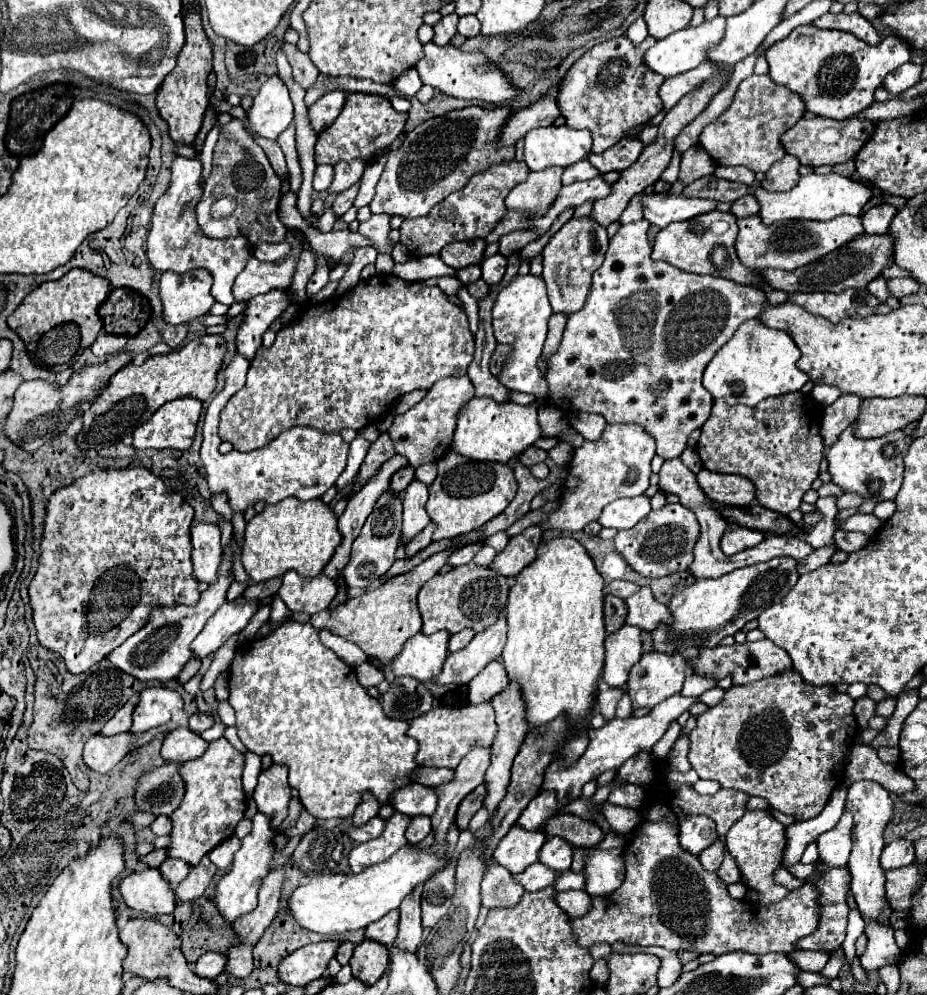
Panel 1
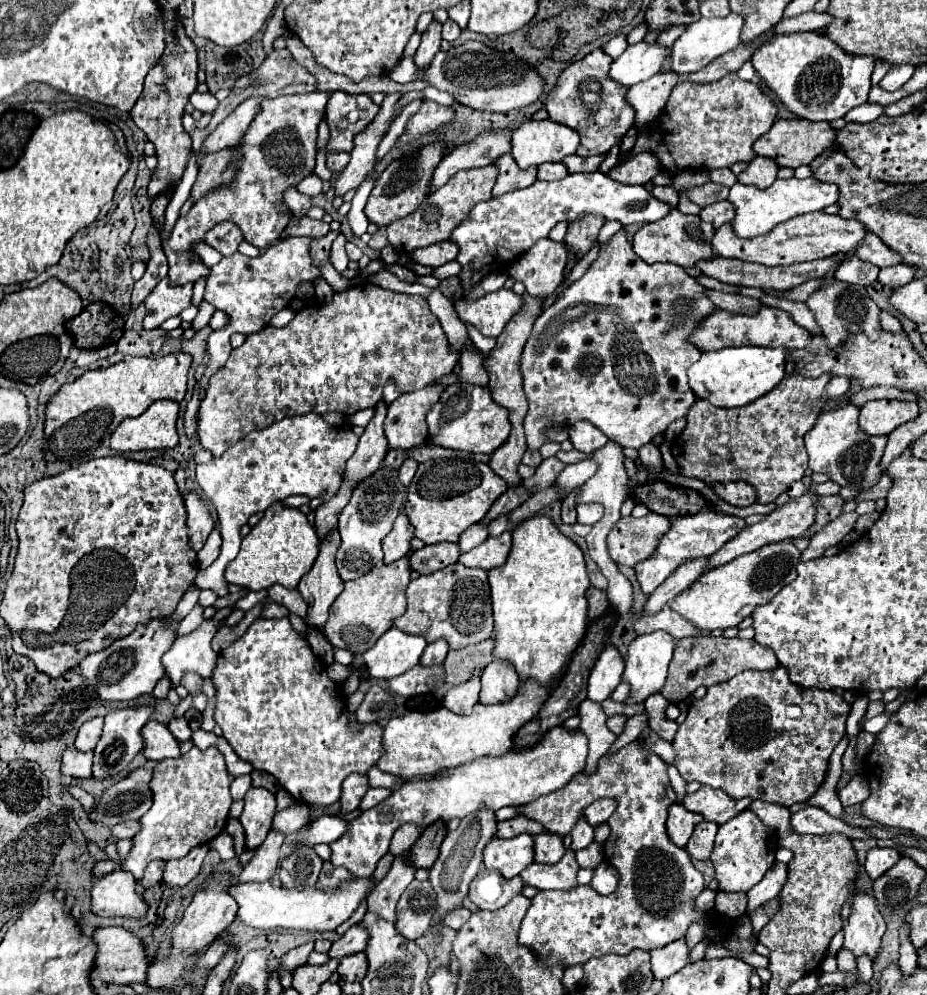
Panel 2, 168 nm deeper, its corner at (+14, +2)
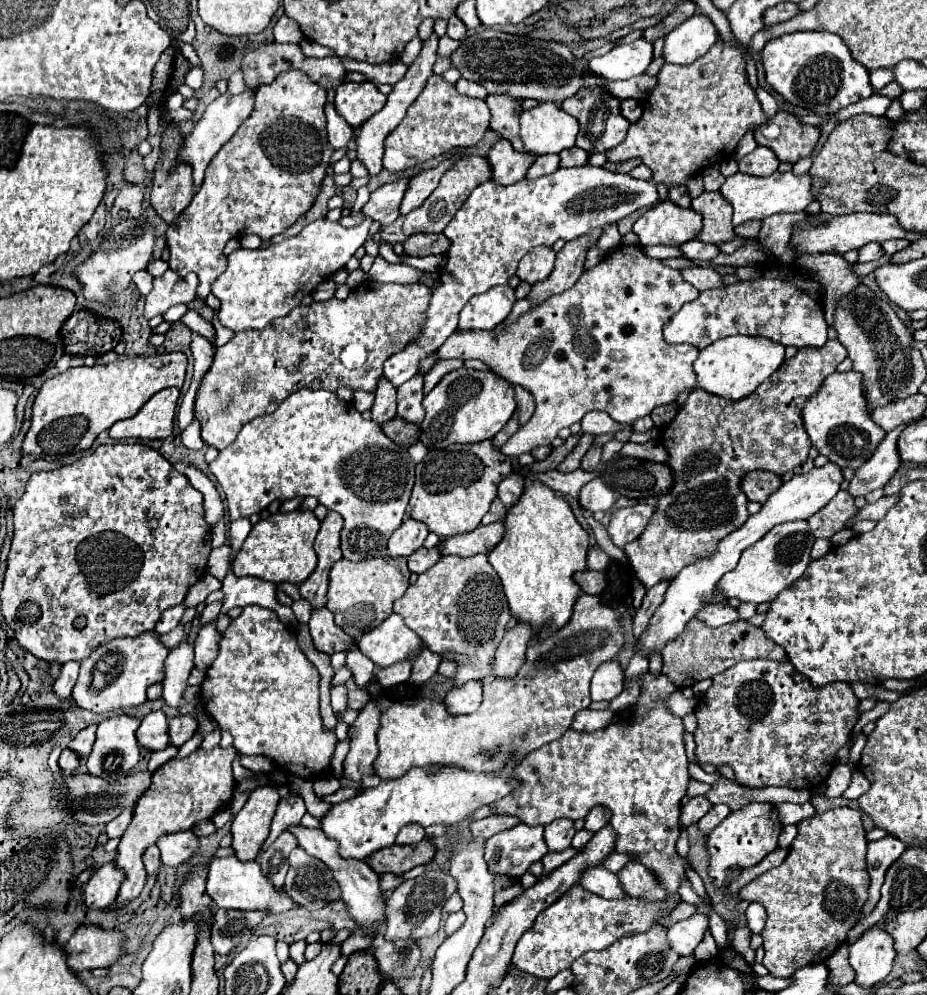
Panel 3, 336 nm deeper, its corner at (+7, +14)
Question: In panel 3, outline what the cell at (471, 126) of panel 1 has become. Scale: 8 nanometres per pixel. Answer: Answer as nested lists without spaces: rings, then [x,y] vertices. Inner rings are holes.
[[[400,178],[396,182],[388,182],[380,186],[378,190],[370,194],[370,200],[364,206],[362,214],[370,216],[372,220],[380,222],[382,226],[392,224],[400,216],[400,204],[408,190],[408,184],[410,184],[410,178]]]

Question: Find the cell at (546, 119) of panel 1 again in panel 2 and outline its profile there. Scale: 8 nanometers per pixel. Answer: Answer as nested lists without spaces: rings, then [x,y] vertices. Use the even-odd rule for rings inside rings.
[[[485,130],[471,144],[455,148],[443,158],[435,168],[429,182],[429,194],[439,190],[453,174],[467,168],[481,168],[493,164],[501,154],[511,150],[511,132],[509,130]]]

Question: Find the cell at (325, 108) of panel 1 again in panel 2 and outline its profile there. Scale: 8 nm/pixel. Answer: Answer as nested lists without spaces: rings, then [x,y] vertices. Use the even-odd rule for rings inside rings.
[[[313,92],[261,102],[255,122],[249,126],[247,134],[243,134],[241,144],[233,146],[233,164],[237,166],[235,178],[229,184],[199,198],[185,216],[179,216],[169,238],[161,240],[163,252],[169,260],[171,286],[183,286],[209,276],[207,266],[189,258],[189,254],[195,254],[193,244],[203,242],[205,232],[209,232],[219,222],[237,224],[243,232],[243,238],[259,250],[265,250],[279,238],[291,218],[275,204],[283,202],[283,192],[287,188],[297,186],[301,178],[313,174],[317,126],[325,116],[327,98],[329,96],[325,92]]]

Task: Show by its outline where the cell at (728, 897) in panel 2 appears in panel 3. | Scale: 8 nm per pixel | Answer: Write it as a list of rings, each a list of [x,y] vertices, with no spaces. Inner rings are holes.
[[[834,808],[824,814],[800,820],[796,828],[798,834],[790,846],[786,860],[778,868],[768,870],[738,892],[740,900],[760,902],[766,908],[768,920],[760,934],[766,952],[764,966],[772,976],[780,978],[788,978],[798,968],[804,968],[808,964],[826,962],[842,946],[848,930],[860,918],[860,906],[866,902],[870,886],[870,876],[866,870],[866,832],[862,828],[858,810]]]

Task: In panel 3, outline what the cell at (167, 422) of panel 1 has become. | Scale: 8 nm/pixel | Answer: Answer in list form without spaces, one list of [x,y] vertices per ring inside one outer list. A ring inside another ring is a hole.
[[[164,388],[154,394],[136,416],[116,422],[110,428],[110,436],[116,440],[122,438],[168,438],[174,430],[174,412],[178,402],[178,388]]]

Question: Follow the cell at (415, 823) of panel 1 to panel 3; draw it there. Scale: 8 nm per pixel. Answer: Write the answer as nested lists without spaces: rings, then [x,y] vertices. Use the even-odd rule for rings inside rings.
[[[406,824],[400,830],[400,834],[396,836],[396,842],[398,844],[418,844],[424,836],[426,836],[424,826],[420,826],[420,824]]]

